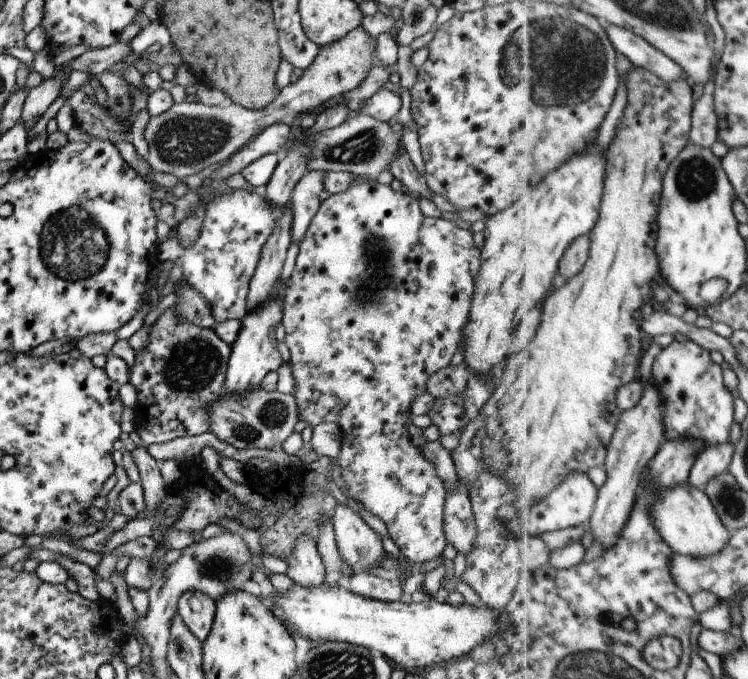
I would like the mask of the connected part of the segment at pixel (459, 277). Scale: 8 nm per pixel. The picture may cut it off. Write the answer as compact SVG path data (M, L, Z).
M355 175L355 182L347 188L347 190L343 190L343 192L339 192L337 194L329 195L329 197L322 202L320 202L319 206L317 207L317 212L313 214L313 218L311 218L309 222L309 226L307 226L307 230L303 238L301 238L300 242L298 243L298 252L295 258L295 263L293 270L290 274L288 281L286 282L284 293L282 294L282 309L281 312L283 316L281 317L281 324L284 327L284 338L283 343L287 347L289 351L289 363L291 370L291 378L294 381L294 391L291 396L294 398L296 404L296 411L297 411L297 418L305 422L305 426L309 426L310 428L314 427L315 425L321 423L335 423L339 427L340 432L340 442L339 442L339 452L337 452L337 464L339 465L340 476L342 481L345 485L345 490L348 497L355 500L358 504L363 504L363 508L371 514L371 516L375 516L385 524L385 528L393 542L399 548L403 557L409 561L410 563L418 563L419 566L422 564L424 565L431 565L434 563L435 560L441 555L443 552L443 548L445 548L445 538L443 538L443 531L442 531L442 512L444 507L444 500L446 497L446 491L443 489L442 481L439 479L439 476L435 473L435 468L433 464L431 464L421 453L421 448L413 445L413 440L410 439L409 436L409 428L406 423L411 421L410 417L410 404L414 400L416 396L420 396L425 392L425 384L427 378L433 372L437 372L437 370L441 370L441 368L445 368L445 366L449 365L451 362L451 356L455 354L455 350L461 341L461 328L465 326L465 320L467 320L467 316L469 314L469 300L471 300L471 296L473 294L473 286L474 280L477 276L477 272L480 267L480 249L474 246L472 233L463 228L459 228L458 225L455 223L443 220L443 219L434 219L433 217L424 216L419 208L417 207L418 200L407 193L403 193L402 191L393 191L391 187L387 184L380 184L377 180L369 180L365 176L358 176Z

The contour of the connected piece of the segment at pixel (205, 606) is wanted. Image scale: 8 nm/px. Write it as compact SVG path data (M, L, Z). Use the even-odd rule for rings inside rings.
M185 590L177 598L176 612L181 617L187 630L193 634L199 642L203 642L209 634L213 624L214 601L198 590Z

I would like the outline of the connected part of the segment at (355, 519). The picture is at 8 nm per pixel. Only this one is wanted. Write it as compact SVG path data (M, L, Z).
M338 504L335 507L335 512L331 516L333 525L333 534L335 539L335 548L337 549L337 554L339 555L340 561L345 562L351 570L363 571L368 573L379 573L379 564L383 562L383 547L381 547L381 538L377 536L363 519L347 504Z

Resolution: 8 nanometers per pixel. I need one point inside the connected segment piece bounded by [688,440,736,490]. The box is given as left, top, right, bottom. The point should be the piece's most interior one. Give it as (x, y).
(716, 458)

